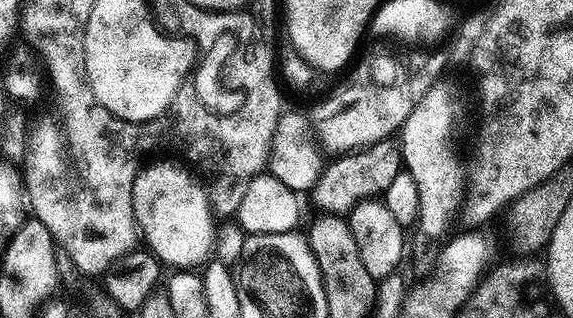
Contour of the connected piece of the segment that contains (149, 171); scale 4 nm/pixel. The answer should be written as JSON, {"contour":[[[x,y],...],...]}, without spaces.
{"contour":[[[151,164],[140,167],[133,182],[133,214],[138,235],[147,245],[146,251],[155,256],[164,265],[172,264],[175,270],[195,270],[206,265],[209,257],[215,251],[217,239],[216,213],[211,207],[208,189],[198,184],[200,181],[194,175],[186,172],[186,167],[178,168],[175,164]]]}

